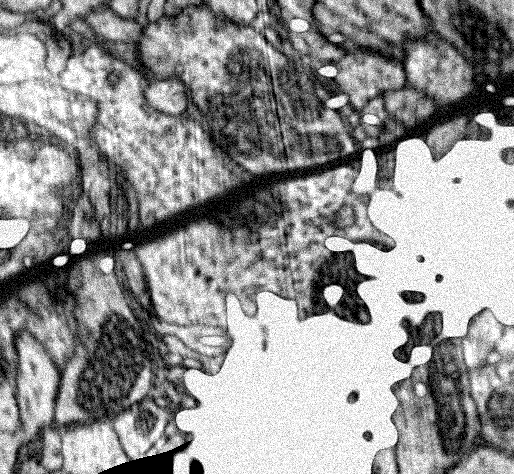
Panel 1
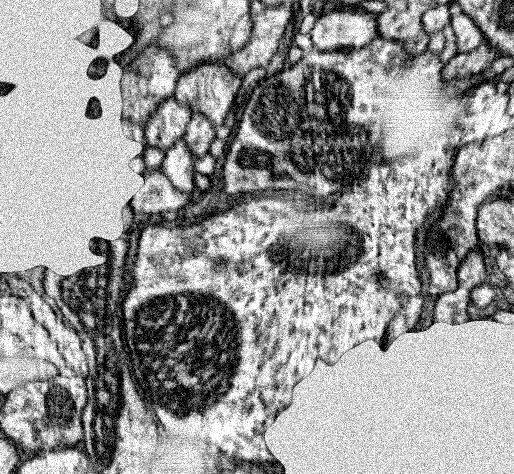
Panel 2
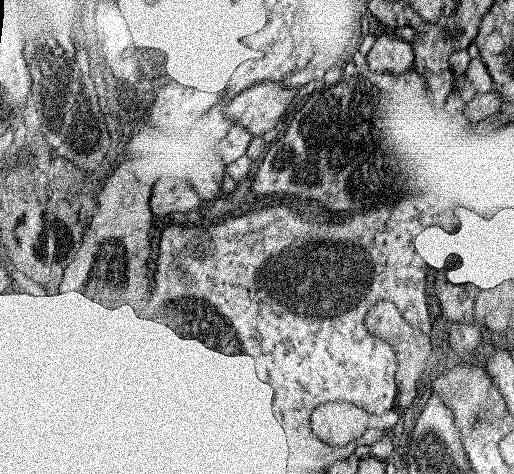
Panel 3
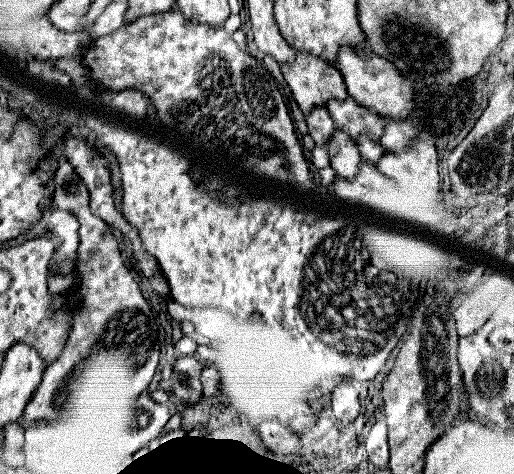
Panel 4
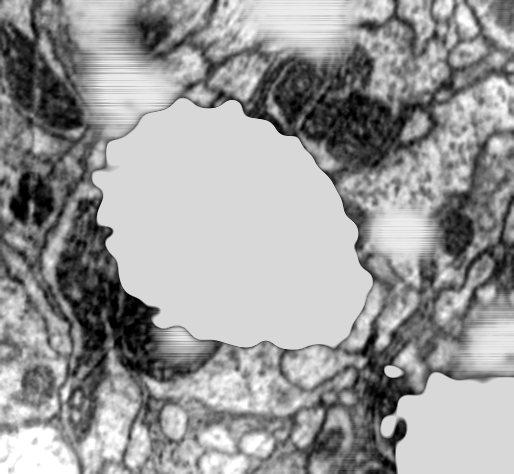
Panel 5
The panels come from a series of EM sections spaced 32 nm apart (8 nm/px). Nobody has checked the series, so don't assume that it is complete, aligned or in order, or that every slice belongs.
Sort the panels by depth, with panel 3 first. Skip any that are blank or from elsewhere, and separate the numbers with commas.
3, 5, 2, 1, 4

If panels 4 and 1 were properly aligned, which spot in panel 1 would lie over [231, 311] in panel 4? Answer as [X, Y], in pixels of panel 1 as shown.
[222, 327]

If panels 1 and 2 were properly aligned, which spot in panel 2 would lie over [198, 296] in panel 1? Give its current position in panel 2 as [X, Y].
[339, 333]

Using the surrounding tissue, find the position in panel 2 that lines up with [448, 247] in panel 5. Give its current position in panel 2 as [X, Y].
[433, 254]

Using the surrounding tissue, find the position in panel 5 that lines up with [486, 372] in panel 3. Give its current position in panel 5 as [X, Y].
[464, 334]

